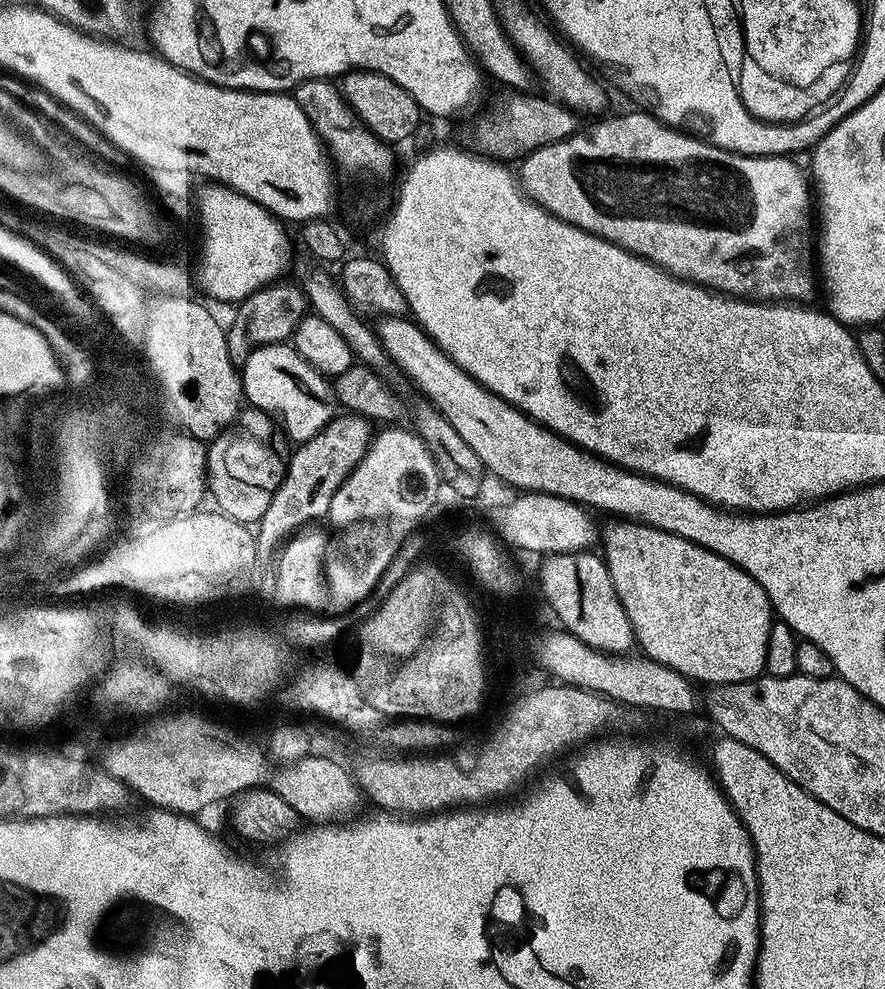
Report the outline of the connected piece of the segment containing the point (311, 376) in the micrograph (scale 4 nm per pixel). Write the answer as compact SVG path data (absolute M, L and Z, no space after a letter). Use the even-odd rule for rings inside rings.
M291 343L256 347L242 365L243 395L253 409L271 414L295 442L314 438L332 421L334 394L329 381ZM280 419L280 422L279 422Z

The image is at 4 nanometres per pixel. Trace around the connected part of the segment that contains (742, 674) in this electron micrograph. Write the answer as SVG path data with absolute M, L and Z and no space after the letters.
M616 522L616 525L613 526L612 529L609 530L608 533L603 533L602 536L602 544L604 540L604 549L602 549L602 555L604 558L605 564L608 565L608 569L610 570L610 576L612 581L614 582L614 586L618 590L618 598L622 602L622 606L626 610L626 614L630 618L630 622L632 623L632 628L636 631L636 636L638 639L639 647L646 653L646 655L650 659L654 659L659 663L665 664L668 667L672 667L674 671L680 672L682 675L686 676L692 682L699 682L701 680L704 683L704 686L711 686L714 684L737 684L738 682L742 682L743 680L755 680L757 676L761 675L765 671L764 663L766 662L766 650L768 649L768 639L770 638L770 634L772 633L772 626L774 623L774 609L772 606L771 600L768 599L768 595L766 594L766 590L760 585L760 583L755 580L754 577L749 572L743 572L740 567L736 564L731 564L729 560L726 558L722 558L716 552L710 552L700 547L699 544L695 544L694 542L690 542L686 538L682 538L681 536L675 536L674 534L670 534L666 530L658 530L657 528L651 528L649 524L637 524L635 522Z

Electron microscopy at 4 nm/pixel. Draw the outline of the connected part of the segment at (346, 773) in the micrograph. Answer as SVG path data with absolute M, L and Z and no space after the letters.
M306 757L300 761L287 765L288 780L271 781L270 787L277 792L286 802L299 813L301 817L309 816L312 822L344 822L355 817L361 811L360 796L362 800L362 789L353 773L347 768L330 762L330 758Z

